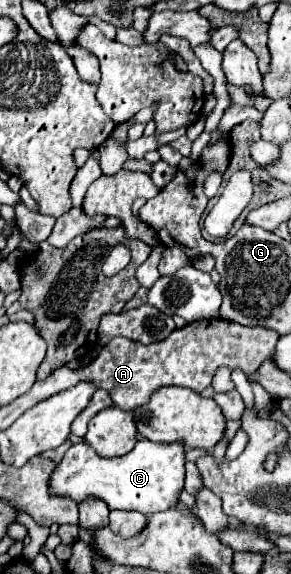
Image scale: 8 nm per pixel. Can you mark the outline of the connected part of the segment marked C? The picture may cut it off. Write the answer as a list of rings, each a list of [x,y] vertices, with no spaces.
[[[137,439],[135,447],[123,457],[105,459],[83,441],[71,445],[55,467],[49,485],[55,495],[69,495],[77,503],[91,495],[103,499],[109,509],[143,511],[145,515],[165,511],[179,501],[185,485],[185,445],[179,441],[155,443],[149,439]]]

